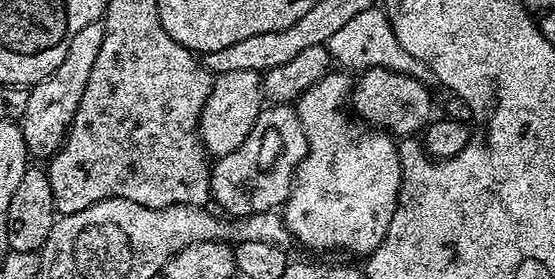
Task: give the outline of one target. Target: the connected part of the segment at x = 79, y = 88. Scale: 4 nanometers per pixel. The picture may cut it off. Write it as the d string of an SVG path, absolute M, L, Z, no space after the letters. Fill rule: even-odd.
M103 20L86 23L86 27L82 27L74 39L70 39L70 47L66 47L66 59L58 63L49 77L28 89L26 111L20 116L18 124L33 158L50 159L64 144L70 123L78 111L78 103L82 103L82 91L86 91L86 83L90 83L90 71L98 60L98 47L102 47L103 38Z

